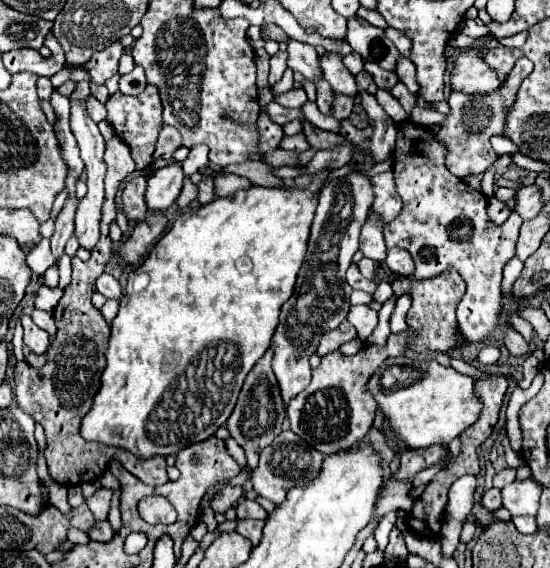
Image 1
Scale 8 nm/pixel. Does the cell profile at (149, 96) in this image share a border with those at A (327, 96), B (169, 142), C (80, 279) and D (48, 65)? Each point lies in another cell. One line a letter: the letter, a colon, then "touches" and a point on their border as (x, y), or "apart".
A: apart
B: touches (156, 140)
C: touches (129, 149)
D: apart

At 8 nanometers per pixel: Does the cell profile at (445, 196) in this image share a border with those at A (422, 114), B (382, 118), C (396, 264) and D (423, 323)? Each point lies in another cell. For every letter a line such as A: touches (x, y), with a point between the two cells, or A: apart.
A: touches (419, 124)
B: touches (396, 140)
C: touches (409, 254)
D: touches (462, 296)

